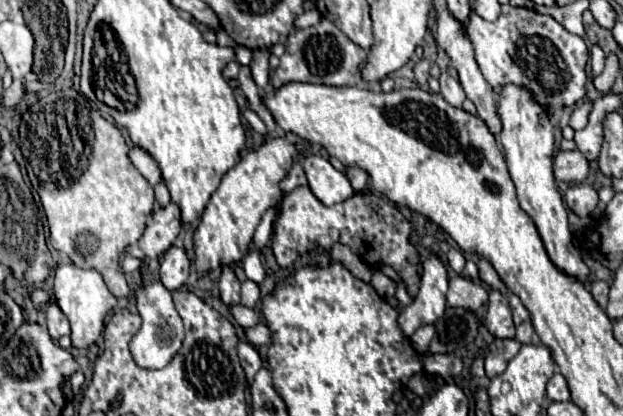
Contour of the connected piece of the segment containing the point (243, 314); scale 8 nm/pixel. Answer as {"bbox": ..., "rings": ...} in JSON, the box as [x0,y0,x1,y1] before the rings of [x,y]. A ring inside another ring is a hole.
{"bbox":[228,305,258,327],"rings":[[[228,305],[228,311],[230,311],[232,317],[236,319],[236,323],[242,325],[242,327],[252,327],[252,325],[258,323],[258,315],[256,315],[252,309],[248,309],[248,307]]]}

